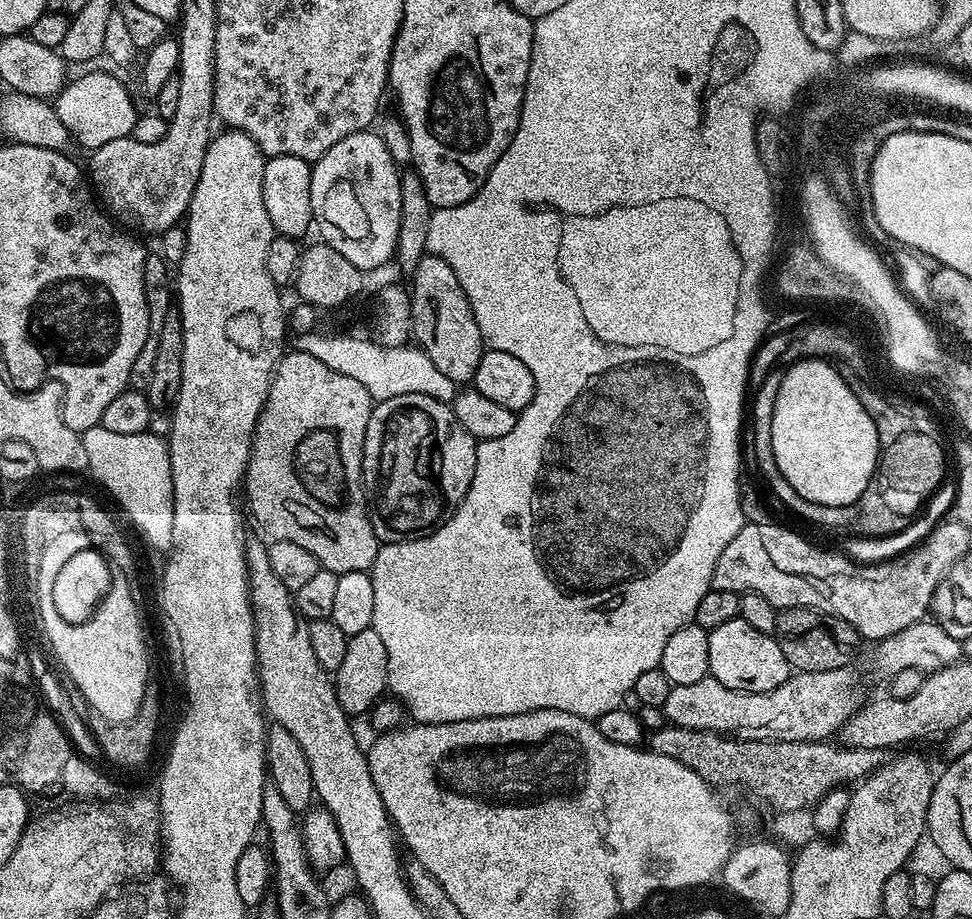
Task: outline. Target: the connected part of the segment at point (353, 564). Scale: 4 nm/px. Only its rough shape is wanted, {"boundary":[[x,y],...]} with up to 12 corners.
{"boundary":[[276,365],[242,485],[265,537],[368,572],[366,386]]}

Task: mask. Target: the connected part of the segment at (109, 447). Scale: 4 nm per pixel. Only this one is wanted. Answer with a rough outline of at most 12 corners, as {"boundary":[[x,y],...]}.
{"boundary":[[82,433],[87,471],[152,548],[172,547],[163,435]]}

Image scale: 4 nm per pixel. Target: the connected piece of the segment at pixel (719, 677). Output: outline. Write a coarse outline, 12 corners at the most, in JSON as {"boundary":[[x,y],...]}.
{"boundary":[[734,619],[708,633],[711,679],[769,692],[790,675],[781,641]]}

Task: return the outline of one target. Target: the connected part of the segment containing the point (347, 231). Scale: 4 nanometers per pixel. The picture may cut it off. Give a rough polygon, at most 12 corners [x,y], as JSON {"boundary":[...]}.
{"boundary":[[380,134],[312,164],[319,239],[356,268],[395,257],[400,172]]}

